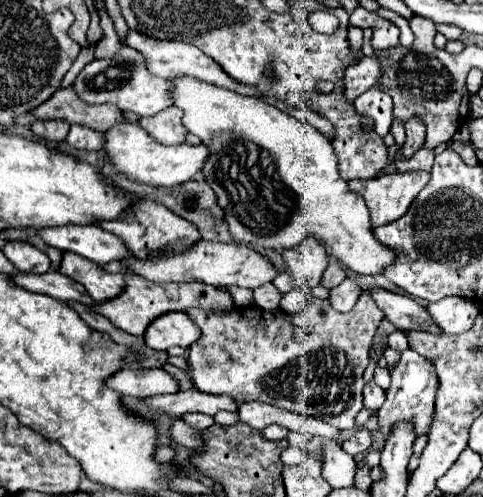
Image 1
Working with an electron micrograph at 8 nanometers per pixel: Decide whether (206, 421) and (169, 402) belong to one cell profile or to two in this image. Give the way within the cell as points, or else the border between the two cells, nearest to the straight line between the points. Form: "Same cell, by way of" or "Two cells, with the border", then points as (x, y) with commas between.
Two cells, with the border (181, 418), (184, 414), (190, 412), (209, 414), (214, 417)

